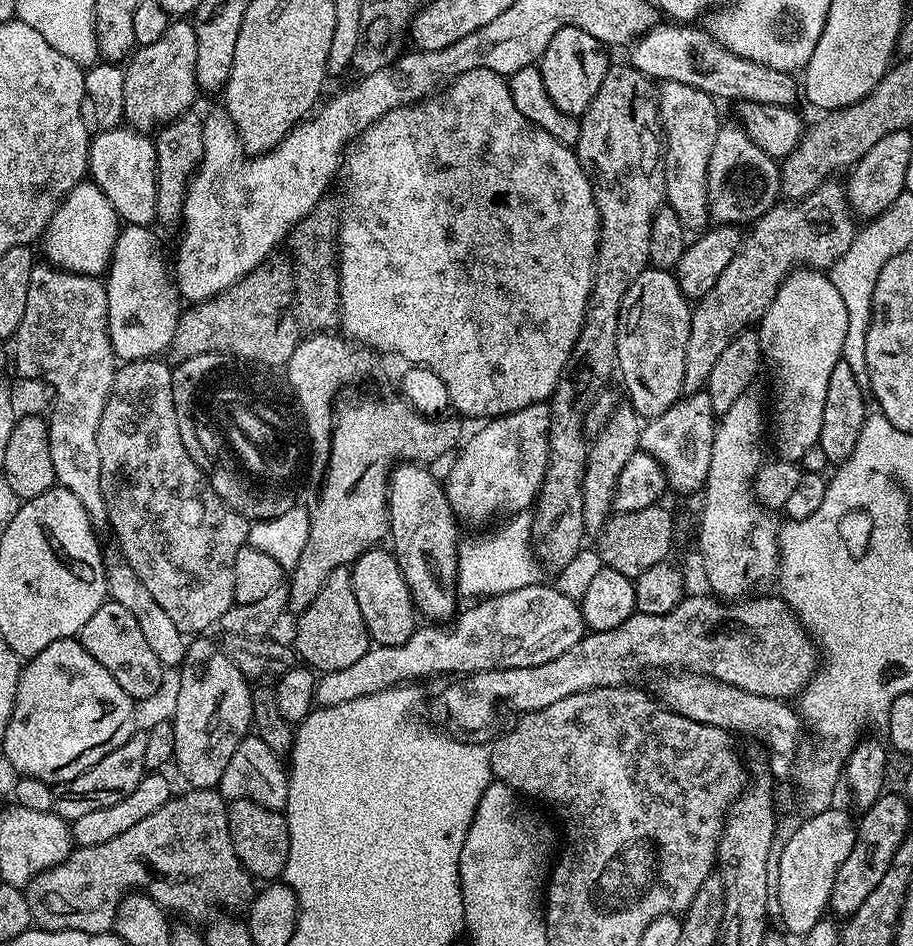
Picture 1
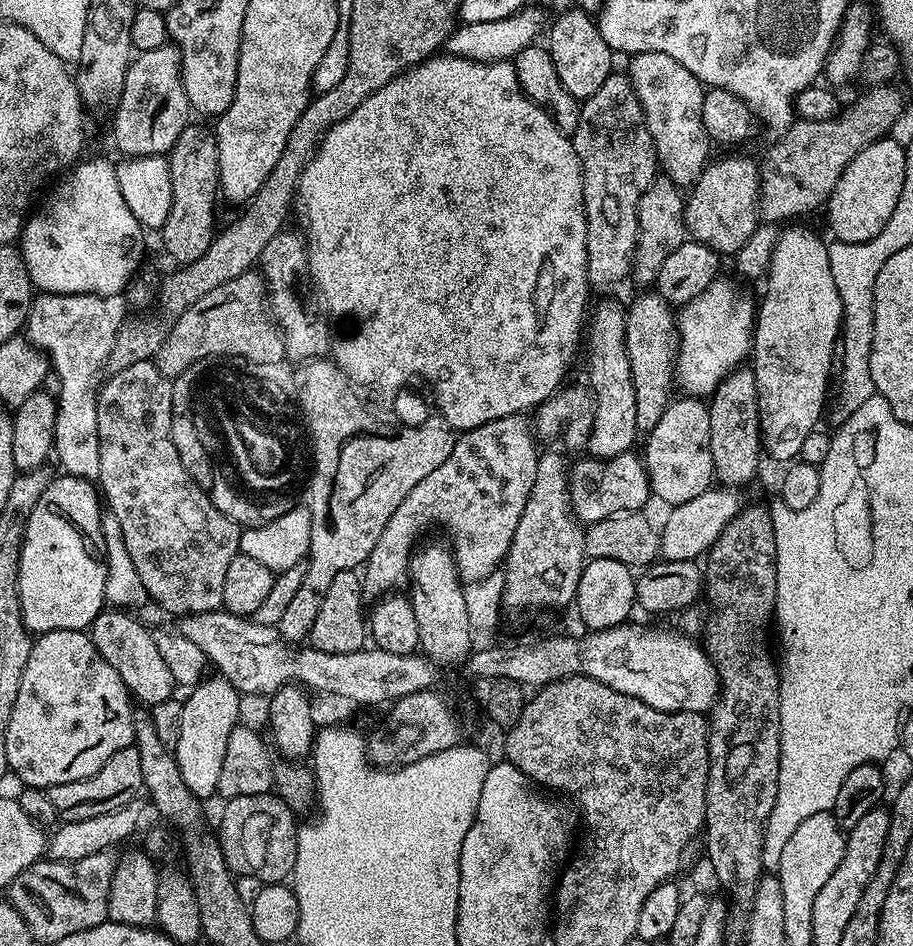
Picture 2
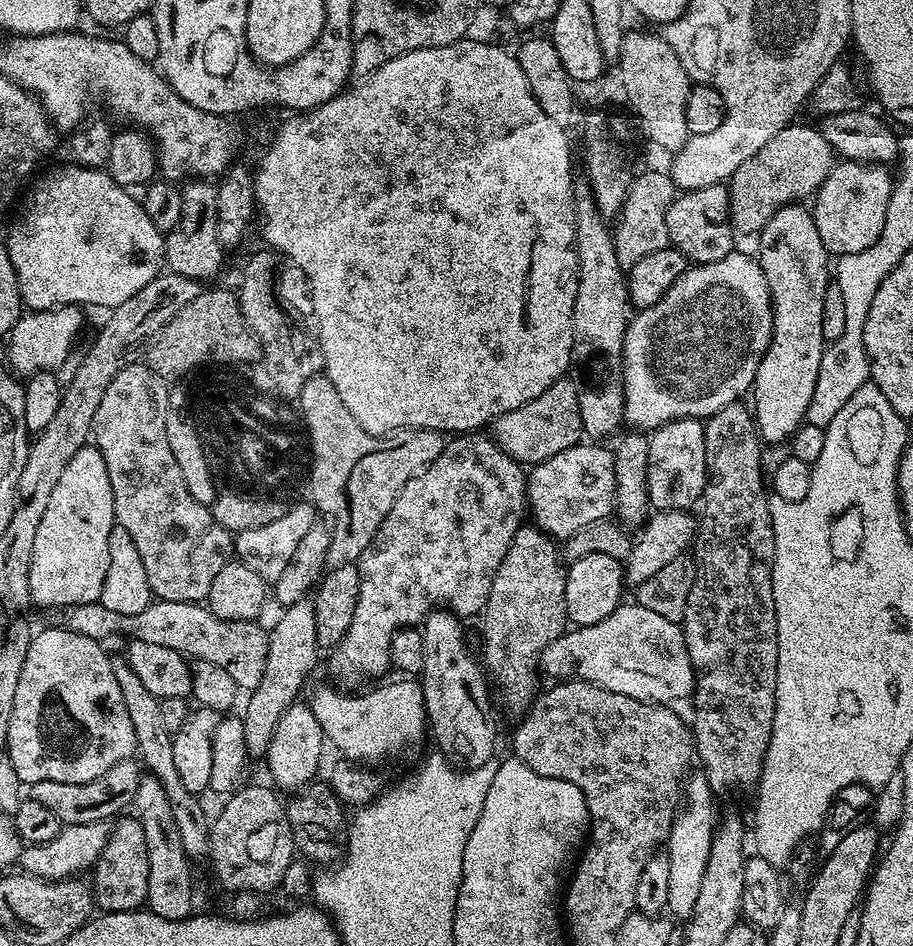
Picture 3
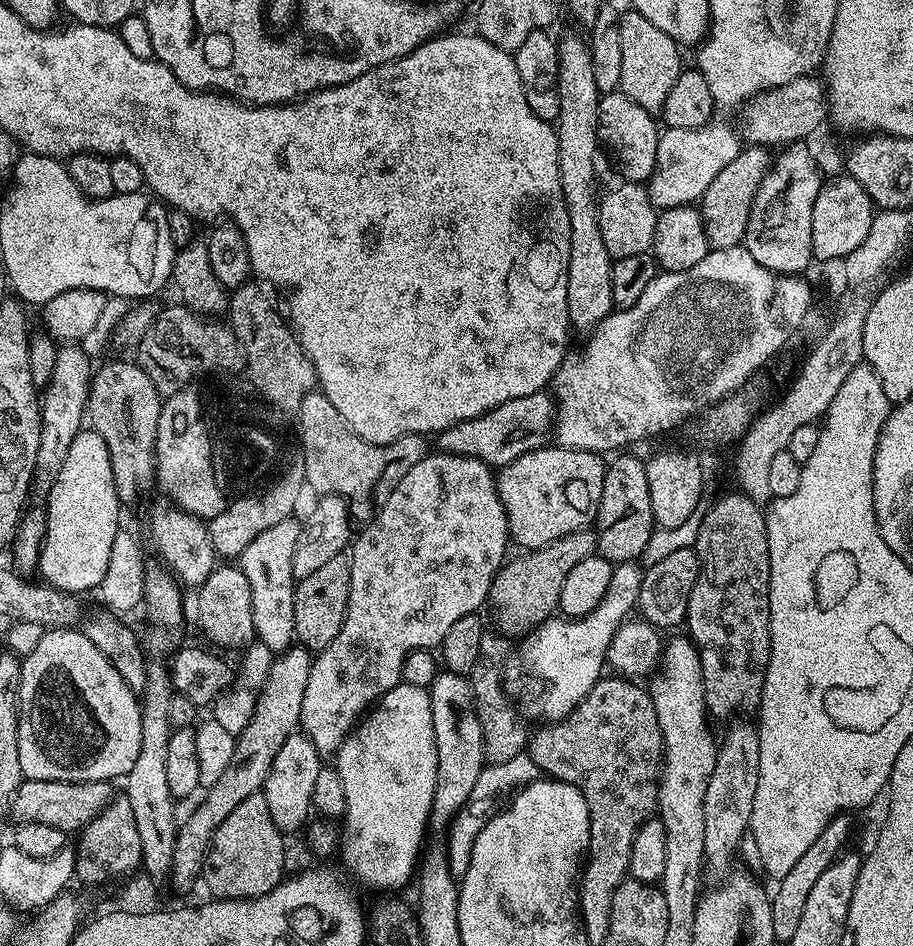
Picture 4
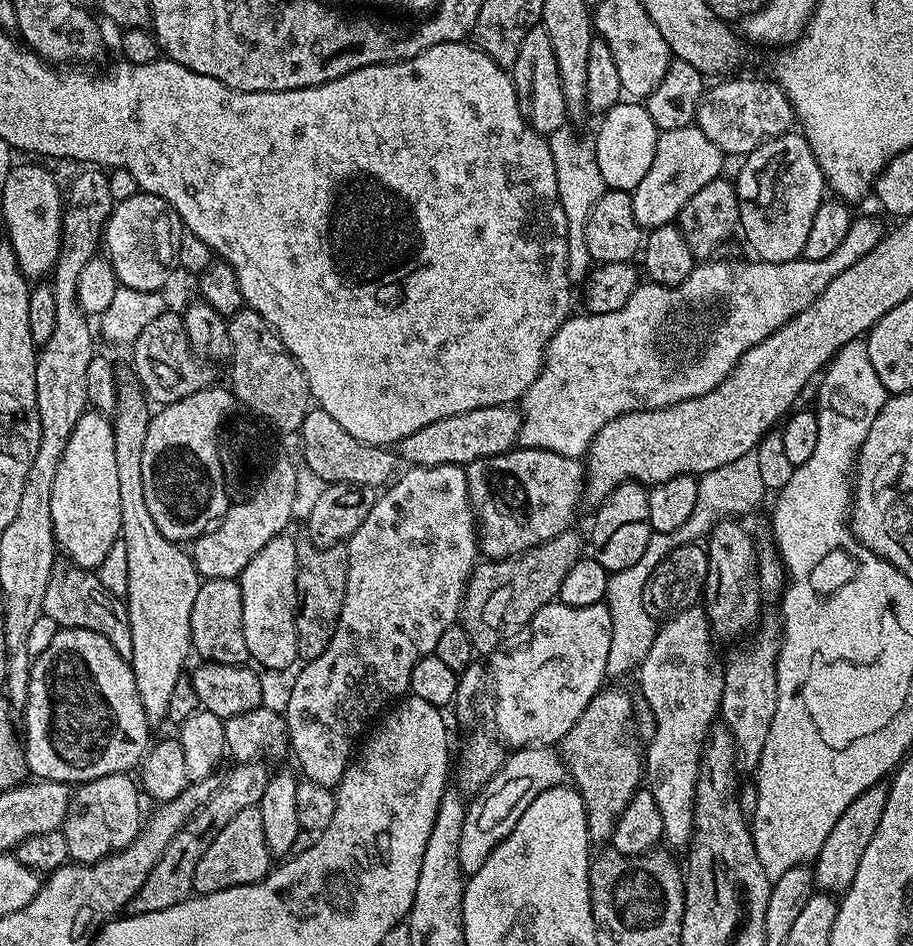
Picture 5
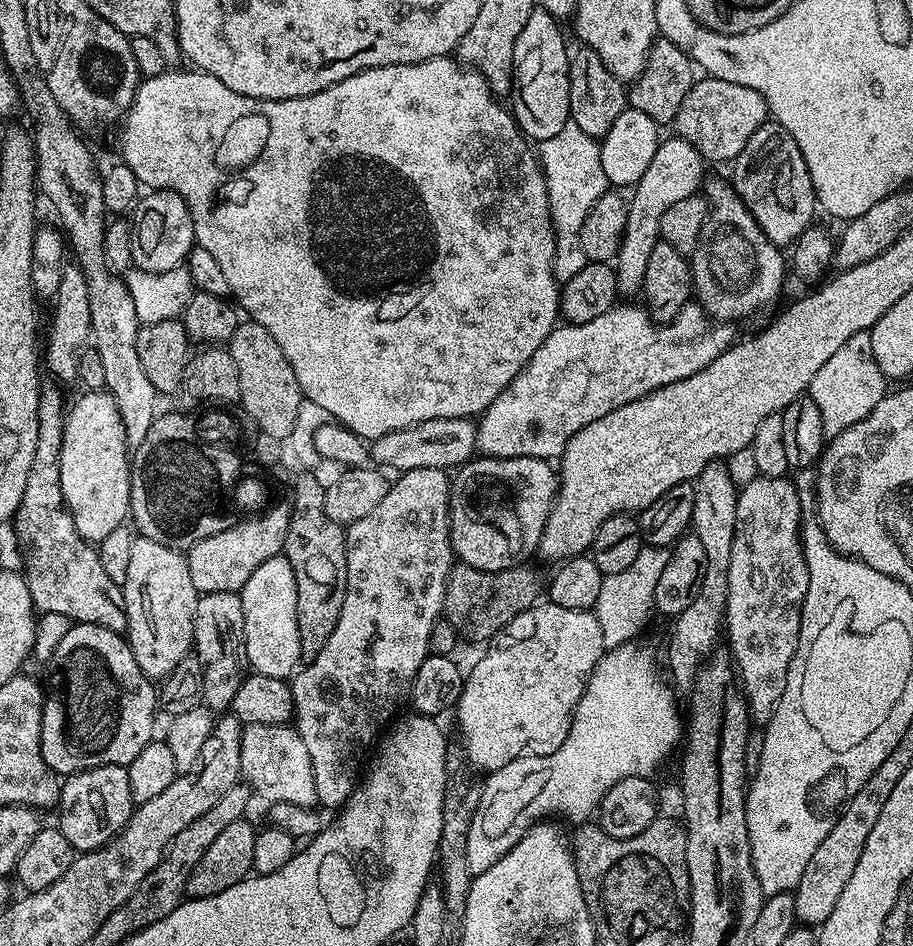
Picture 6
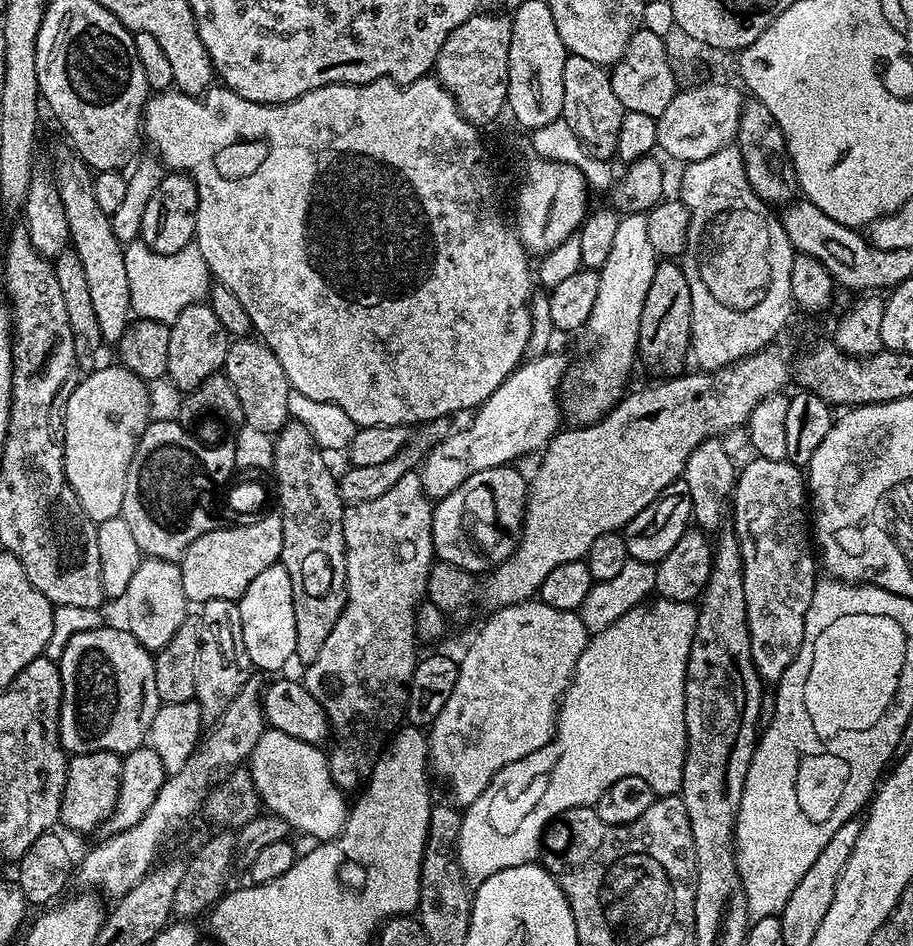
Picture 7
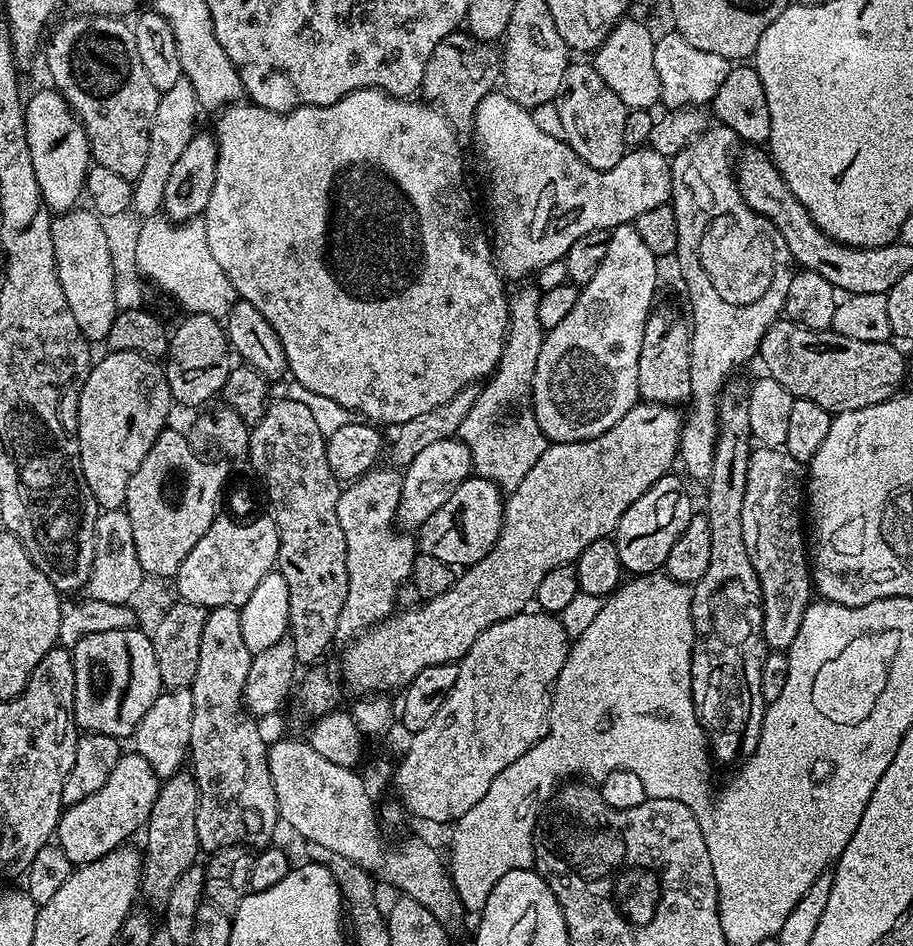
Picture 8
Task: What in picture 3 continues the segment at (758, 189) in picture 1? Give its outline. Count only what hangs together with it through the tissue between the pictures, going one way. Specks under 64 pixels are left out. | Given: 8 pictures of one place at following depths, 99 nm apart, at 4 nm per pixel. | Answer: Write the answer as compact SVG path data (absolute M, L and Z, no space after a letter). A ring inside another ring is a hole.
M724 184L702 186L698 190L681 191L676 201L666 210L668 243L683 254L693 265L718 262L737 247L737 237L730 220L728 190Z

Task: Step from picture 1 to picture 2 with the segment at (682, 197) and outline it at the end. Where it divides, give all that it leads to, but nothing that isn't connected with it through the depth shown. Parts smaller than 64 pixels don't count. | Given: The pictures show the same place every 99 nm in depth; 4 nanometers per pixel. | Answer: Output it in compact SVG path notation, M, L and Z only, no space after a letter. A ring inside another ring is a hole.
M638 52L631 57L632 65L626 69L626 75L632 81L632 89L644 111L646 126L652 135L656 162L659 171L667 179L681 186L691 186L704 173L704 165L709 163L708 148L710 141L706 134L706 126L702 126L702 98L706 88L701 77L690 74L686 70L683 59L662 54L661 52Z

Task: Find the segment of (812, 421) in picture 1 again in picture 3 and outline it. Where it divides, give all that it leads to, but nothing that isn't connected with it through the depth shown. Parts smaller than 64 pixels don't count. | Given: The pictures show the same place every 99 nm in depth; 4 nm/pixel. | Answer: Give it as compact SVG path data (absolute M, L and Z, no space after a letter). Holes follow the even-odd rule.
M799 203L785 204L784 207L774 214L774 218L770 218L770 222L766 222L766 226L758 233L758 241L760 240L760 252L758 251L758 259L760 268L766 274L766 282L769 290L772 291L772 337L768 343L766 354L762 358L762 362L758 362L758 374L754 378L750 389L751 403L754 405L754 419L756 421L756 430L760 433L760 439L765 445L784 444L791 441L792 436L805 423L808 407L814 398L814 386L818 382L818 366L822 366L822 354L826 347L826 341L823 338L822 330L822 306L825 301L827 284L830 281L830 254L826 250L826 246L822 246L822 238L818 238L818 226L814 222L811 211L807 207L801 206Z

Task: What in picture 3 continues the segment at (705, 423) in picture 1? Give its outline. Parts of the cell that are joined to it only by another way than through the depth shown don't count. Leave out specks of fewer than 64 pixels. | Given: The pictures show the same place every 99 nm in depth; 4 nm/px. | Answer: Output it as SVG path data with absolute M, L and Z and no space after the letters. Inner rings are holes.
M687 416L662 425L648 436L648 502L653 509L662 512L682 512L695 509L695 504L697 507L701 503L708 481L703 435L704 420Z

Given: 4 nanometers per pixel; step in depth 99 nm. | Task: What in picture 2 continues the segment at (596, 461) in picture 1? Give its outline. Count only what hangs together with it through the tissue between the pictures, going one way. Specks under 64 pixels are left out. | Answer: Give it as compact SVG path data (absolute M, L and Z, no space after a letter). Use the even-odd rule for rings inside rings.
M604 300L596 309L590 312L590 319L586 324L586 348L588 344L588 380L586 387L592 393L594 404L594 422L588 435L588 447L586 449L589 457L606 461L623 452L633 451L632 443L638 439L636 431L636 417L638 406L634 398L634 378L630 374L630 360L626 354L626 322L624 314L625 305L616 300Z

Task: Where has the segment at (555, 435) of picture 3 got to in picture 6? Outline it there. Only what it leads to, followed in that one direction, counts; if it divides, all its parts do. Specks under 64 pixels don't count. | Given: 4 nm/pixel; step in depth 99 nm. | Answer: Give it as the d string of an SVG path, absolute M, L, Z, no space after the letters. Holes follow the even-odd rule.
M463 416L462 418L438 418L430 422L418 422L408 428L399 428L393 432L382 434L378 439L371 441L370 456L377 465L385 469L393 468L393 473L422 470L423 468L443 468L453 470L459 464L467 465L477 451L475 419Z

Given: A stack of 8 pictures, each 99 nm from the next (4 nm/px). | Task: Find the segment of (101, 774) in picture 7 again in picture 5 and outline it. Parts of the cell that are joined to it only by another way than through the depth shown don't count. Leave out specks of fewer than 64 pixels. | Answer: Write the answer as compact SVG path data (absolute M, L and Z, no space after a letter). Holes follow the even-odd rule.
M127 772L106 774L102 778L83 781L72 793L62 829L69 861L93 864L128 848L130 842L134 842L134 838L140 835L142 827L140 796L142 792L137 781Z

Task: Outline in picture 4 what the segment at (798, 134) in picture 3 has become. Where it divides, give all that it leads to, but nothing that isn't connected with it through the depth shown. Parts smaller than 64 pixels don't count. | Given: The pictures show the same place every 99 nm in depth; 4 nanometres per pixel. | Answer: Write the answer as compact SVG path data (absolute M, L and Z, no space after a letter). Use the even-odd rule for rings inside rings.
M745 147L734 158L734 162L730 162L730 166L726 166L722 174L718 174L714 182L710 182L710 186L706 186L704 195L698 201L698 207L709 249L735 248L743 241L754 194L771 168L773 159L773 153L767 147Z

